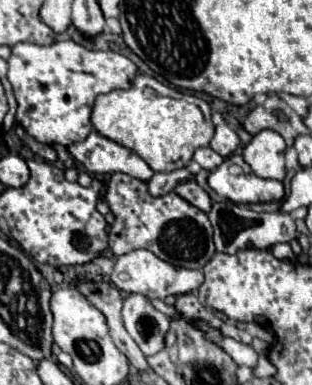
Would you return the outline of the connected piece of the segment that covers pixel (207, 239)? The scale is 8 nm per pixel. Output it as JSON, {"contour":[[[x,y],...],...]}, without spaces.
{"contour":[[[113,173],[107,183],[105,201],[115,215],[115,223],[109,227],[109,251],[113,257],[125,255],[133,249],[149,249],[159,259],[185,269],[203,269],[207,261],[217,253],[213,243],[213,227],[207,213],[195,209],[183,201],[177,193],[163,197],[151,197],[147,185],[125,173]]]}

